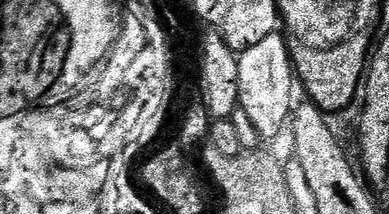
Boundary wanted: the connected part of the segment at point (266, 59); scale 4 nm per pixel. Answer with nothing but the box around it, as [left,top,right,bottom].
[239,32,294,140]

